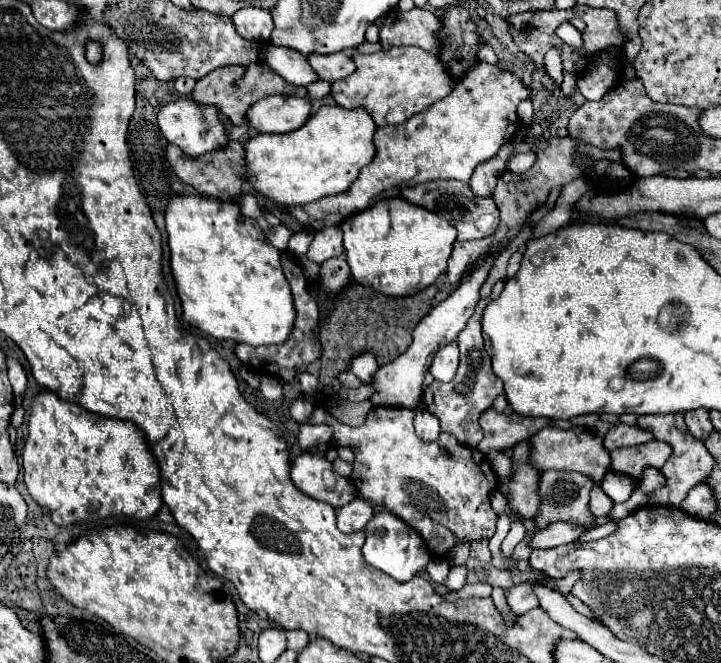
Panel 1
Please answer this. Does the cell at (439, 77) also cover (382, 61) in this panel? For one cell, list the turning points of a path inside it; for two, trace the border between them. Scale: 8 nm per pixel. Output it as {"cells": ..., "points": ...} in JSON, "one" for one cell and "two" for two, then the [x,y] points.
{"cells":"one","points":[[398,75]]}

